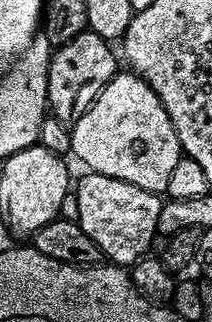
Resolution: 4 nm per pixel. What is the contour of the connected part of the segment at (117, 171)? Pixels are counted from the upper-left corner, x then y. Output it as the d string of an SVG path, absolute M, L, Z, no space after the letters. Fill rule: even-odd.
M119 72L112 80L108 80L92 108L88 108L88 112L84 112L84 116L80 116L80 120L76 120L72 127L70 148L73 157L78 157L86 165L87 171L112 176L116 180L128 180L128 184L155 192L165 191L172 168L176 168L176 164L184 157L176 128L172 128L172 120L168 120L168 112L164 104L160 104L160 96L156 96L150 85L133 72Z

